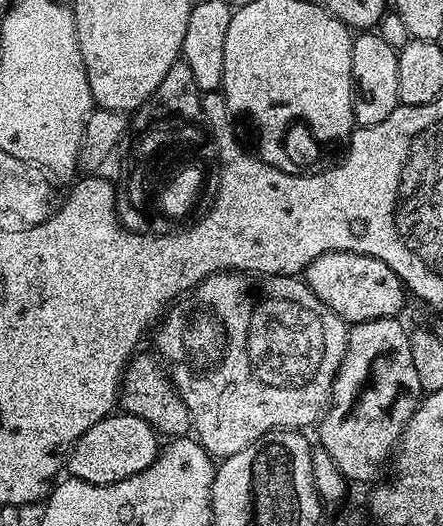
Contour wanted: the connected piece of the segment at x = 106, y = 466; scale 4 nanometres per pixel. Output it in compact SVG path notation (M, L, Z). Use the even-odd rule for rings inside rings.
M113 412L98 420L94 428L86 428L66 455L66 470L71 477L95 486L109 486L118 480L126 480L154 464L162 449L156 429L146 420L133 414Z

